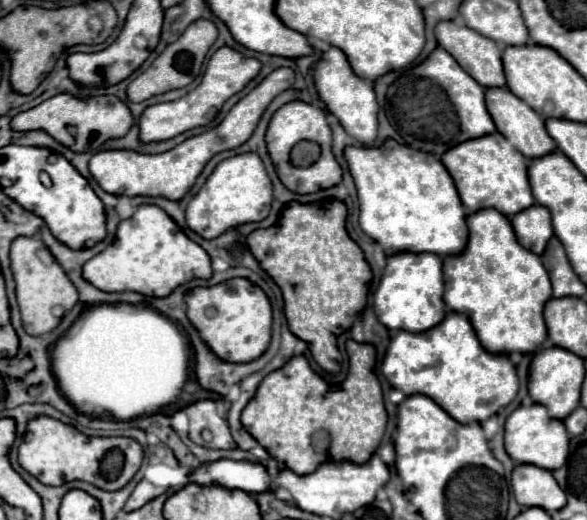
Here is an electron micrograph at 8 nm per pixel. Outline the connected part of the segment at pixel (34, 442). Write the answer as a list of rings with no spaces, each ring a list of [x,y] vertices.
[[[40,415],[28,421],[24,443],[18,449],[18,461],[44,485],[62,485],[80,479],[106,491],[118,491],[140,469],[142,447],[130,437],[86,437],[72,425]]]

